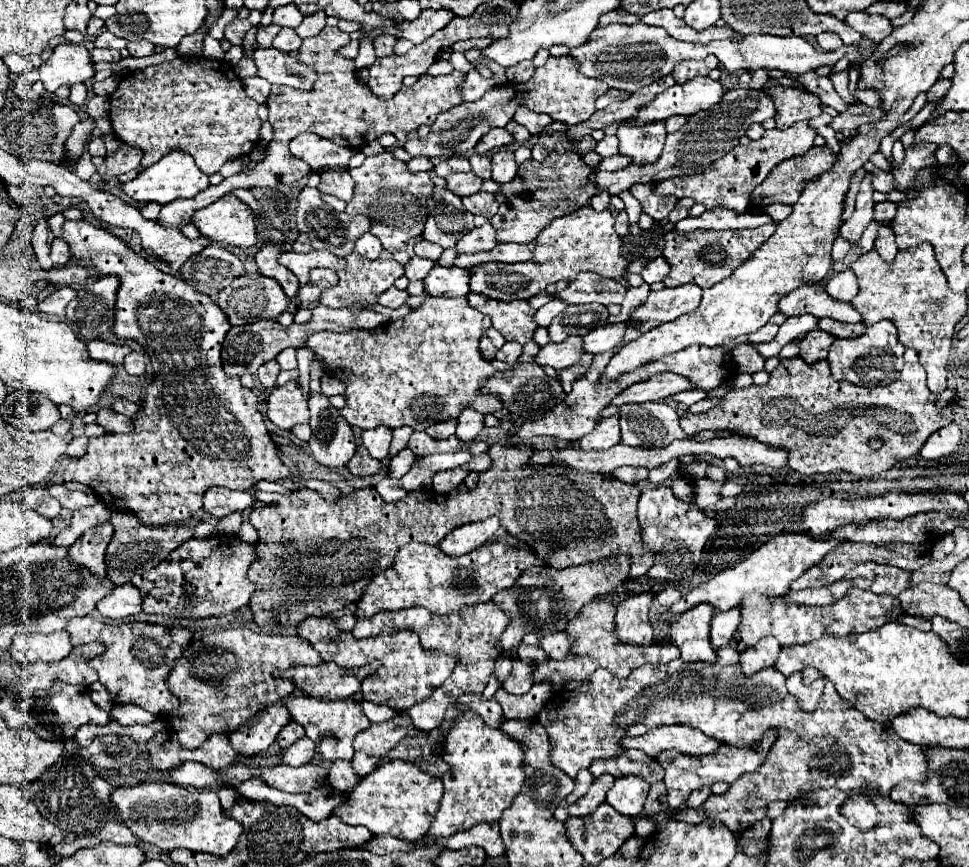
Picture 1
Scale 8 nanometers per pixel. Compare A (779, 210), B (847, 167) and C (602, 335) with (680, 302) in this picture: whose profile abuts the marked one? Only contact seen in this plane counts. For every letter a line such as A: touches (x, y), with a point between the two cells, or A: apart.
A: apart
B: touches (677, 316)
C: touches (635, 323)

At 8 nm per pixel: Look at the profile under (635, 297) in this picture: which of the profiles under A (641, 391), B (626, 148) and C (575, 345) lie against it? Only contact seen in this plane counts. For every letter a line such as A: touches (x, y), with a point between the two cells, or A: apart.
A: apart
B: apart
C: apart

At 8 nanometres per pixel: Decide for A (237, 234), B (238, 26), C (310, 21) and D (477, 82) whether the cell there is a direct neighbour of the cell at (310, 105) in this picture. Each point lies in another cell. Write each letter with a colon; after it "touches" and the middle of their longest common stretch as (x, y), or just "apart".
A: touches (209, 204)
B: apart
C: touches (316, 35)
D: touches (458, 86)

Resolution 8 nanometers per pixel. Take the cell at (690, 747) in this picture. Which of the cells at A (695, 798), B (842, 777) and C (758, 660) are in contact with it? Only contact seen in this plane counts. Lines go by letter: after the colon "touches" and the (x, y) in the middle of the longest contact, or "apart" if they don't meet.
A: apart
B: touches (670, 724)
C: apart

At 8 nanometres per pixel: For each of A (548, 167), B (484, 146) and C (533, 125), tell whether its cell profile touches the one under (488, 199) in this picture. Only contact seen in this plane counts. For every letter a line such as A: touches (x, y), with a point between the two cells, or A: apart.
A: touches (497, 208)
B: apart
C: apart

